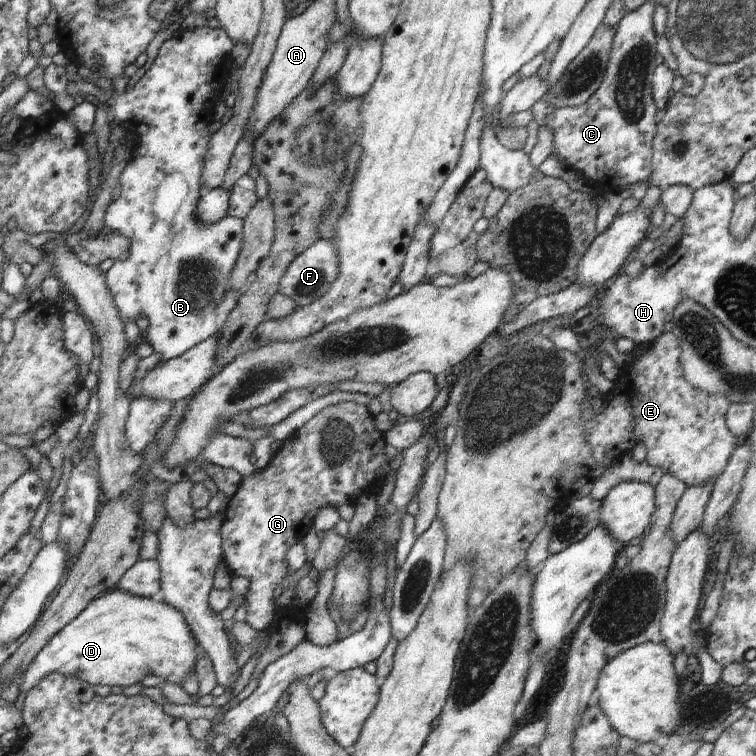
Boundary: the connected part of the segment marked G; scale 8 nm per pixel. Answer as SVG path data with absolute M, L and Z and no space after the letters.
M340 402L320 410L283 442L264 469L241 480L235 495L229 498L220 530L222 561L227 570L233 577L243 577L250 582L244 596L248 610L246 623L256 631L272 629L278 612L273 599L274 591L291 571L286 566L286 554L290 546L303 539L313 527L316 514L324 506L338 508L348 500L356 502L368 490L377 494L382 486L378 485L382 476L388 477L392 472L386 457L384 435L378 432L367 406L356 402Z

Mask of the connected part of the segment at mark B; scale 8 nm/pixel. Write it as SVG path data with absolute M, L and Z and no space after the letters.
M202 27L184 32L180 37L165 41L152 67L131 88L117 94L116 90L96 90L99 102L108 104L110 123L121 124L136 139L132 158L120 176L120 195L112 200L104 214L104 226L110 228L115 237L128 238L127 260L116 260L104 274L106 288L114 300L114 308L122 324L146 316L149 328L145 337L155 352L158 362L170 360L184 354L222 328L226 316L238 302L239 294L232 290L228 278L236 258L240 254L243 240L243 220L227 218L216 224L204 224L196 218L196 204L202 197L202 168L206 156L206 144L211 137L208 126L211 113L228 85L232 38L220 28Z

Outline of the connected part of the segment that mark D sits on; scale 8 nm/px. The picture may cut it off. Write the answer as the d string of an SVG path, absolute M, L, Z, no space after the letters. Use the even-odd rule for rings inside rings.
M115 589L92 600L77 618L68 622L40 650L25 669L18 694L28 694L52 672L74 676L93 687L131 686L150 675L162 676L168 683L179 685L195 672L200 650L184 616L176 608Z

